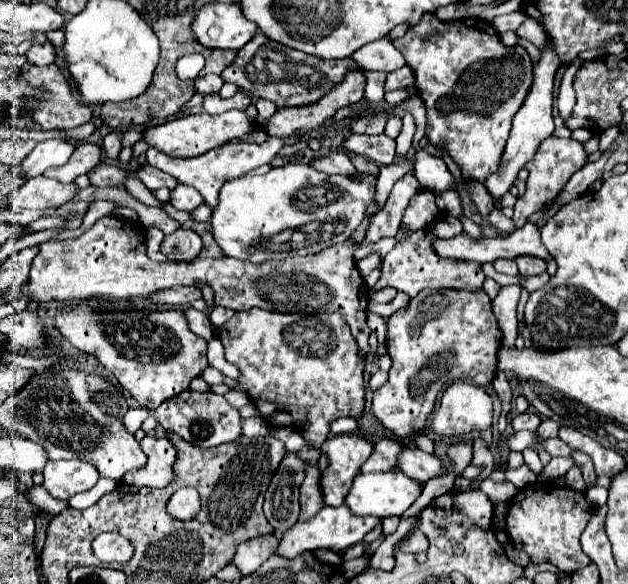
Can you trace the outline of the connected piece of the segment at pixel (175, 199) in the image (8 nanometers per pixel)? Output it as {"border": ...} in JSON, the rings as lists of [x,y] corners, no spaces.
{"border":[[[177,184],[171,192],[169,192],[169,202],[173,208],[177,210],[195,210],[199,204],[203,204],[203,198],[199,198],[199,192],[191,186],[183,186],[183,184]]]}

